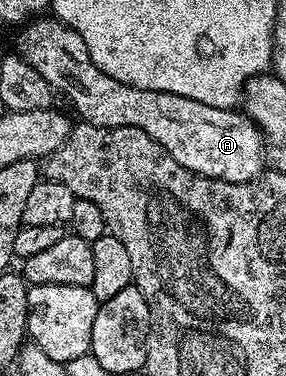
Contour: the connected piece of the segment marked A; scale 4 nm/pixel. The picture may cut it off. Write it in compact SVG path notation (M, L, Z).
M57 18L46 19L35 19L19 31L23 32L18 36L17 55L23 56L50 83L50 87L54 91L63 91L68 94L74 103L74 112L77 115L82 115L79 117L85 123L95 124L101 128L128 126L144 130L144 134L148 134L148 138L155 140L175 162L187 168L189 172L195 172L198 176L239 184L262 175L264 171L262 132L245 111L204 106L204 102L180 98L178 94L153 92L143 88L133 88L124 82L116 82L116 78L108 78L108 74L104 74L95 66L88 54L88 46L84 46L84 38L80 38L80 34L76 34L76 30L72 30Z

